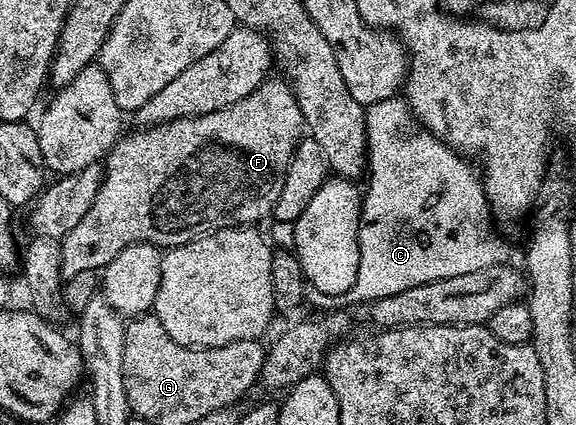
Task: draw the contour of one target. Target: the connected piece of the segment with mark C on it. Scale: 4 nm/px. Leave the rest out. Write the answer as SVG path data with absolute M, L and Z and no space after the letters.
M405 99L366 108L366 150L368 179L366 188L364 184L362 218L358 222L360 270L352 289L355 301L388 298L400 294L400 290L412 290L412 286L472 274L472 270L484 270L507 259L506 244L494 233L496 220L486 201L483 177L467 157L436 139L431 132L419 130Z

